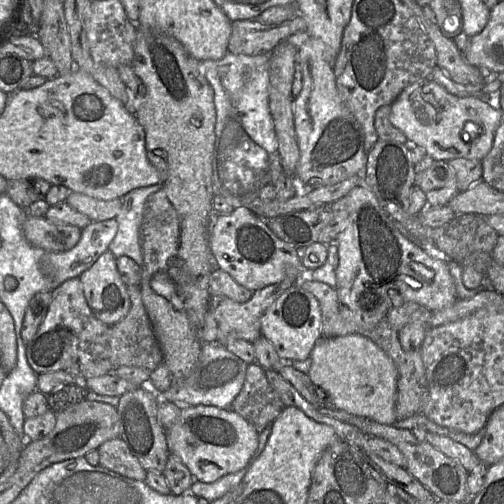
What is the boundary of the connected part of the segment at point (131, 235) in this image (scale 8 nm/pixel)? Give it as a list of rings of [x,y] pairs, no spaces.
[[[160,182],[135,188],[121,197],[122,207],[115,217],[118,222],[118,231],[108,248],[108,251],[111,251],[116,258],[128,256],[142,266],[140,226],[144,209],[149,196],[158,191],[161,186]]]

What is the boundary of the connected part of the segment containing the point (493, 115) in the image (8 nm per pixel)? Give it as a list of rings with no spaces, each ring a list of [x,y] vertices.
[[[424,78],[411,83],[402,90],[402,92],[399,94],[399,96],[395,99],[395,101],[391,105],[389,120],[394,127],[398,128],[405,134],[406,138],[410,142],[413,142],[418,147],[422,148],[425,154],[430,156],[435,161],[448,162],[449,160],[456,158],[465,158],[465,159],[482,161],[492,148],[494,138],[501,121],[501,111],[497,106],[497,104],[495,103],[494,99],[488,98],[488,94],[484,92],[484,86],[483,86],[483,97],[475,97],[475,96],[459,97],[449,93],[445,88],[443,88],[441,85],[434,82],[433,80]]]

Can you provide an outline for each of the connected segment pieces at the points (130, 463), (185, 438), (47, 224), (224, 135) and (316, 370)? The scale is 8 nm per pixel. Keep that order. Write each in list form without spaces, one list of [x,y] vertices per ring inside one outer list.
[[[119,437],[104,442],[98,449],[99,464],[125,477],[145,481],[147,471]]]
[[[183,406],[176,423],[166,429],[171,454],[179,457],[194,479],[213,483],[243,469],[254,455],[259,434],[243,417],[231,409],[216,406]]]
[[[27,214],[23,223],[23,232],[32,246],[63,252],[72,249],[79,242],[82,229],[70,224],[56,224],[45,217]]]
[[[227,52],[220,60],[205,60],[200,63],[200,71],[205,76],[209,84],[214,90],[214,105],[216,109],[216,124],[215,124],[215,145],[212,160],[212,186],[215,195],[223,196],[234,208],[246,207],[258,197],[261,189],[270,184],[270,164],[271,155],[278,152],[278,141],[275,133],[273,119],[269,110],[269,59],[270,53],[258,54],[249,56],[244,54],[232,54]]]
[[[361,334],[321,336],[310,354],[312,364],[308,376],[327,393],[337,409],[374,420],[381,424],[396,422],[398,370],[389,355]]]

